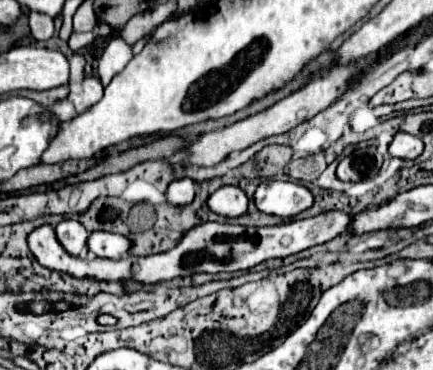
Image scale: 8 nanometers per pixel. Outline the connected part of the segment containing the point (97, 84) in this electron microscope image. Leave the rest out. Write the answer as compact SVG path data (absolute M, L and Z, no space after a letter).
M86 77L80 85L78 91L72 91L68 95L68 99L74 103L78 113L84 113L86 109L90 109L96 101L100 101L104 95L104 85L98 77Z

